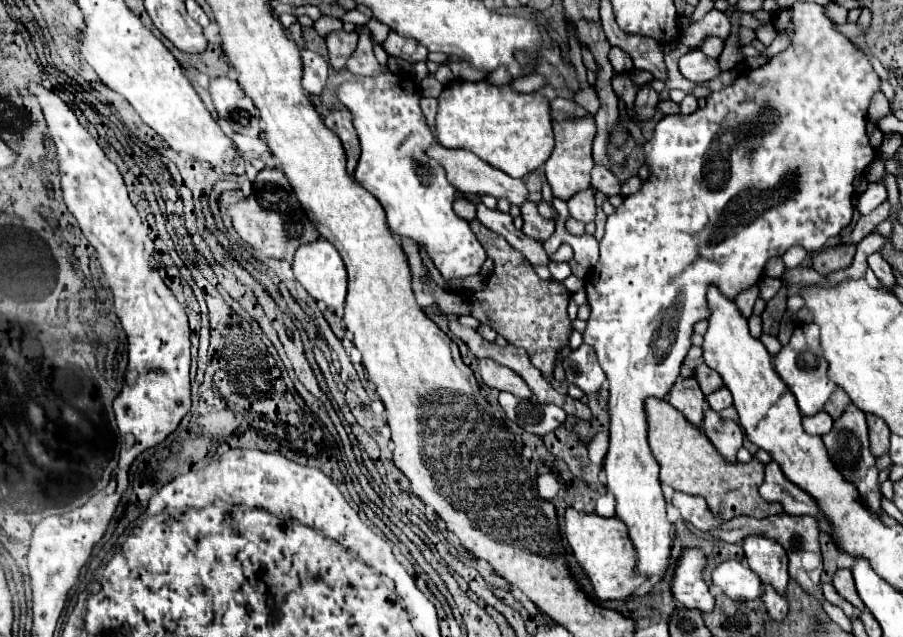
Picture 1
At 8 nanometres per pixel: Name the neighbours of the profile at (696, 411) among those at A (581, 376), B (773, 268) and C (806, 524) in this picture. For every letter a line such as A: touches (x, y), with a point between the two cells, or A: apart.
A: apart
B: apart
C: apart

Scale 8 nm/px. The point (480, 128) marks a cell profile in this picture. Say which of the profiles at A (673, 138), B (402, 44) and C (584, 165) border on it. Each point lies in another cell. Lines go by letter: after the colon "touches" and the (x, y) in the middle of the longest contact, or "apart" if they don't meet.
A: apart
B: apart
C: touches (554, 144)

